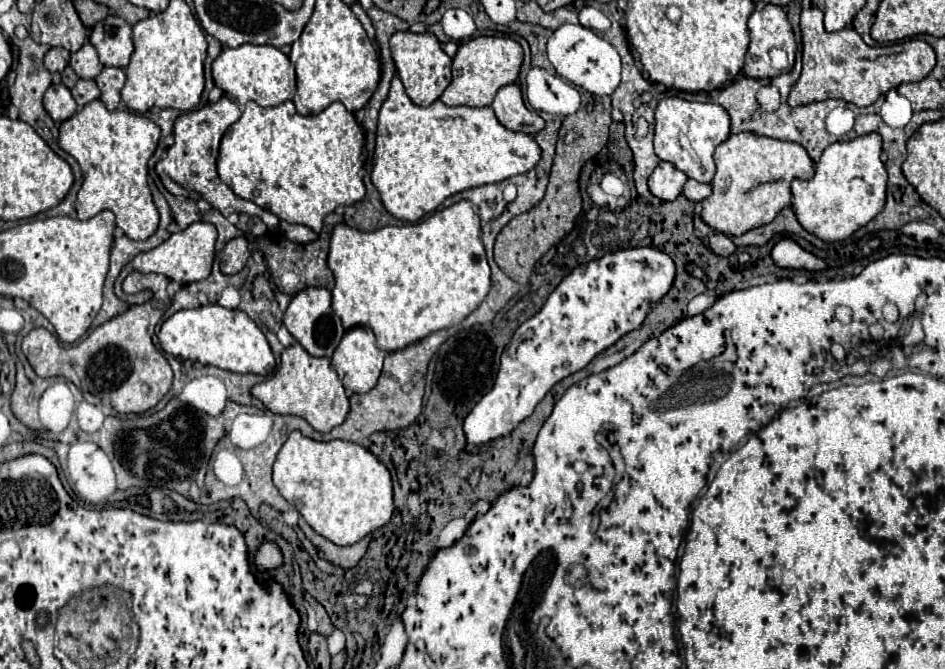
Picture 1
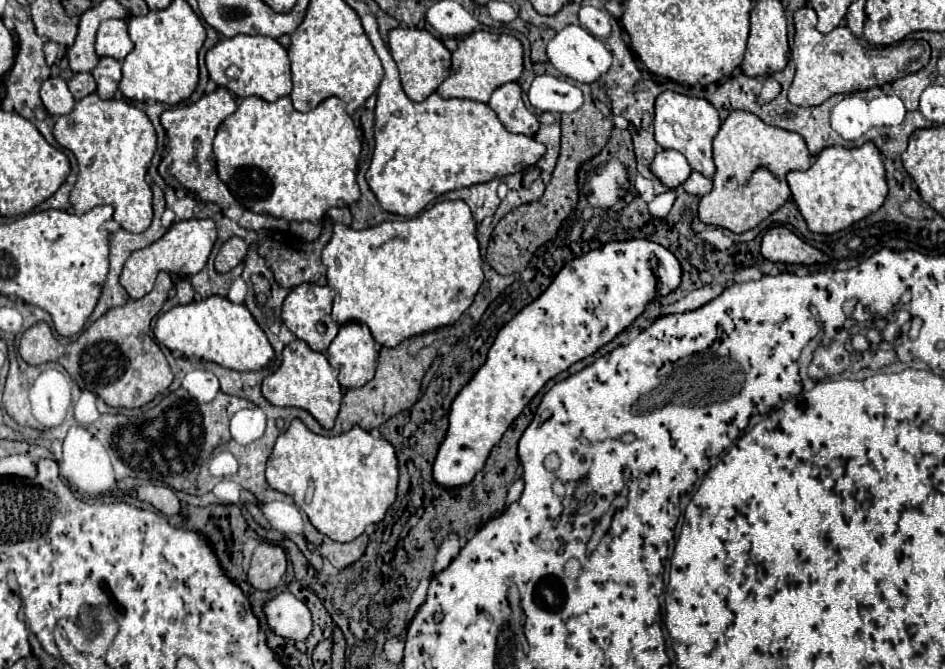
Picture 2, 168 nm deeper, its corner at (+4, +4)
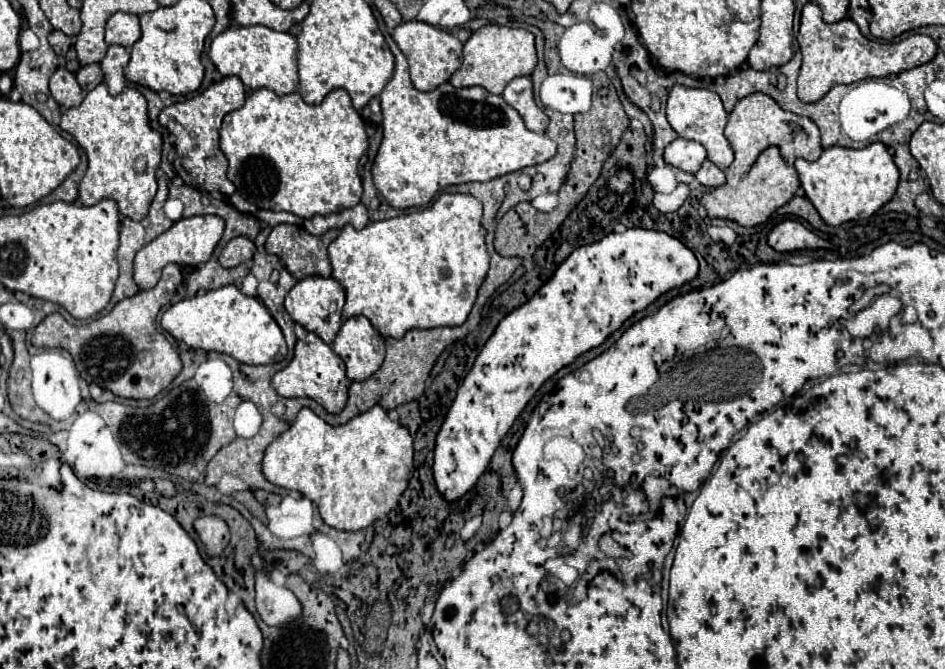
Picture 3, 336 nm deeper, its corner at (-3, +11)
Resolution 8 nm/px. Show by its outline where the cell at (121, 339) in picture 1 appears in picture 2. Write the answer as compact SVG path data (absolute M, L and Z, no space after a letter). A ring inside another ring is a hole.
M160 272L154 288L144 298L128 300L120 308L110 308L100 320L96 320L70 344L60 344L52 336L50 326L46 322L38 322L22 334L18 352L30 366L38 366L44 362L62 364L82 390L90 390L92 394L100 396L108 406L144 406L150 400L154 400L160 392L164 392L174 380L174 374L162 350L150 336L150 322L162 310L162 304L166 302L170 288L172 280L168 272Z

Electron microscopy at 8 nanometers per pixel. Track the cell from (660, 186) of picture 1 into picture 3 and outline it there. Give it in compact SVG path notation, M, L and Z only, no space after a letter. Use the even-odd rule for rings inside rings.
M677 137L675 141L671 141L665 147L663 157L665 157L665 163L669 163L673 167L679 167L679 169L689 171L689 173L697 173L699 165L707 159L707 151L697 141Z

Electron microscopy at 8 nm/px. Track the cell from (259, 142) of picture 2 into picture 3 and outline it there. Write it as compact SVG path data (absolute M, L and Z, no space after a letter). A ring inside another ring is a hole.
M257 89L241 109L225 115L219 130L219 147L229 159L229 181L245 201L255 203L259 209L289 211L301 219L311 219L355 207L361 201L359 159L369 147L369 137L366 122L355 111L345 89L331 91L319 105L307 105L299 93L277 95L271 89Z

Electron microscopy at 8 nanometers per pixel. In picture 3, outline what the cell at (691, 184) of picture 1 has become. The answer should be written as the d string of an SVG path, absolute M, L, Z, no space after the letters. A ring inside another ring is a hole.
M707 159L703 161L701 169L695 173L695 179L705 187L719 187L725 183L725 173Z

